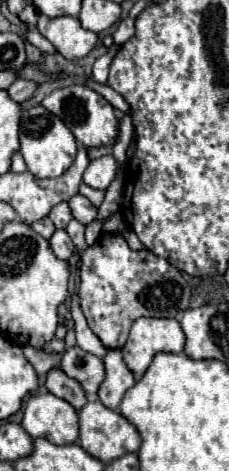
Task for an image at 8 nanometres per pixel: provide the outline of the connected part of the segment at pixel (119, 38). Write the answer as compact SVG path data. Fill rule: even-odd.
M127 17L118 23L115 33L113 33L113 41L115 45L123 45L129 37L135 34L135 19Z

